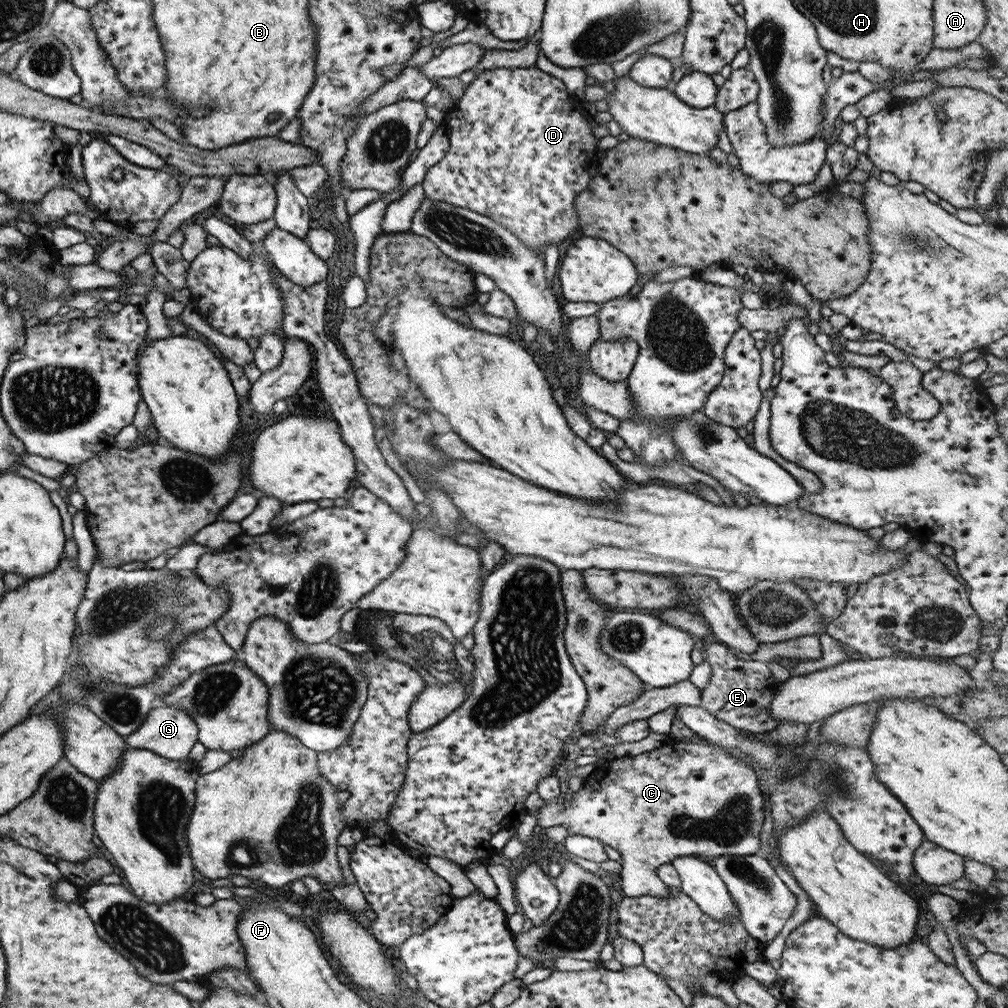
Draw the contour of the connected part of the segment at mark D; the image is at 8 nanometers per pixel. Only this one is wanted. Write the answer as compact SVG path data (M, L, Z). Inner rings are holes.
M535 65L527 68L492 68L478 72L476 77L464 87L463 94L454 104L454 107L445 113L445 118L441 124L445 127L445 136L447 136L449 147L445 156L425 173L421 183L424 196L435 202L442 200L447 204L489 216L490 219L509 229L517 240L521 240L521 244L525 244L529 250L533 250L537 254L543 255L545 246L549 244L567 240L577 230L578 220L573 208L573 201L577 193L585 189L590 182L586 171L587 166L597 160L599 137L593 134L591 126L587 124L587 119L590 118L589 114L585 112L585 109L579 105L576 99L565 91L565 88L566 86L561 80L541 71Z

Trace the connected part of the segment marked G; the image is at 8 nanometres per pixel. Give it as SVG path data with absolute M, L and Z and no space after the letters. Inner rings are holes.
M161 703L154 704L139 728L123 738L123 744L127 747L149 749L169 760L185 759L195 742L197 742L195 722L189 720L189 716L183 709Z

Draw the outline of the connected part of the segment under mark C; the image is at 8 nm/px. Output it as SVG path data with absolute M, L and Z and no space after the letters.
M676 740L675 745L663 745L655 750L643 752L643 754L636 754L635 756L628 757L614 757L606 763L597 764L593 773L585 777L581 788L573 792L575 797L569 801L565 806L561 803L557 804L554 801L544 802L535 812L535 824L541 828L549 828L549 826L566 826L569 835L578 834L588 836L592 839L597 839L603 845L607 844L613 850L617 850L621 856L619 864L621 869L618 871L620 877L620 884L617 887L621 894L625 897L638 897L643 895L656 896L665 898L670 895L668 886L663 884L654 874L654 869L661 864L670 863L677 856L694 855L696 857L717 857L723 855L737 855L747 856L756 854L759 849L759 830L763 822L763 797L761 797L762 787L759 784L756 774L753 769L739 760L726 754L726 751L711 744L693 744L691 742L685 743Z

